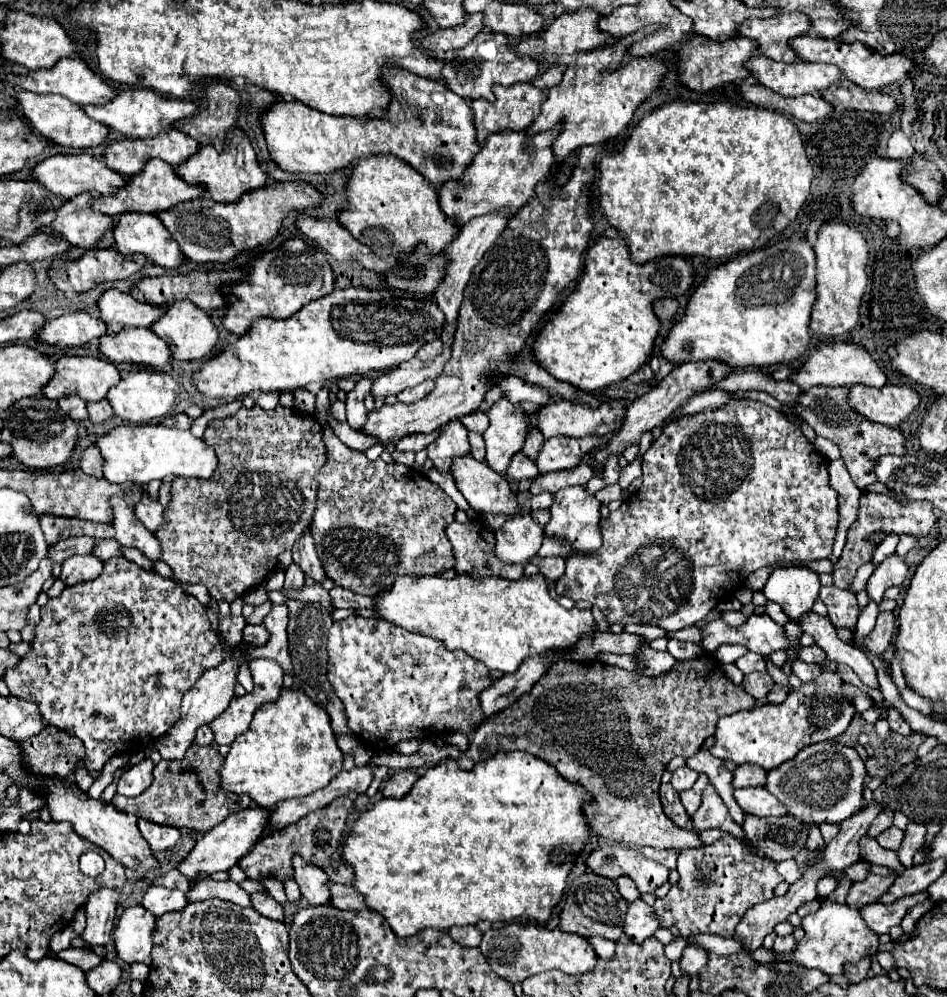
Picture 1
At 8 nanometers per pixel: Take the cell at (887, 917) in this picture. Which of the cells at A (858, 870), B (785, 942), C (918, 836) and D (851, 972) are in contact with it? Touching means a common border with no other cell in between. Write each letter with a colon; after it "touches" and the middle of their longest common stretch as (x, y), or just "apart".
A: apart
B: apart
C: apart
D: apart

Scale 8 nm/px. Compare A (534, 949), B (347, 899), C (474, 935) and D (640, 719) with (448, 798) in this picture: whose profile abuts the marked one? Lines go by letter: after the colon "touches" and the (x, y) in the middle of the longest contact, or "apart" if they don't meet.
A: touches (520, 919)
B: touches (359, 894)
C: touches (462, 926)
D: touches (551, 766)

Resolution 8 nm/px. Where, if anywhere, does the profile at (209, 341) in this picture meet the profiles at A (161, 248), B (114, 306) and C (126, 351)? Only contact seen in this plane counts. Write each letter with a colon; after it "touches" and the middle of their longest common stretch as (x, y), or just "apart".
A: apart
B: touches (157, 318)
C: touches (163, 340)

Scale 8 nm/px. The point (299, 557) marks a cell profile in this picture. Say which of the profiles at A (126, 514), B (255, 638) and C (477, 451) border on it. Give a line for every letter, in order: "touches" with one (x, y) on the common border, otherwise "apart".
A: apart
B: apart
C: apart

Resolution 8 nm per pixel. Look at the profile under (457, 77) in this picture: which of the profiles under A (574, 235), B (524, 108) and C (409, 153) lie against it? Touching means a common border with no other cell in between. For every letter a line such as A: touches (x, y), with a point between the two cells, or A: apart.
A: apart
B: touches (494, 92)
C: touches (454, 91)

